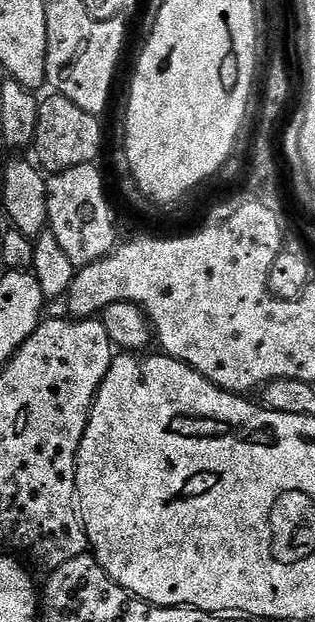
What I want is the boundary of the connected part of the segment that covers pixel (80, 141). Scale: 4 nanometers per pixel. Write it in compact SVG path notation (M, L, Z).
M51 92L48 95L47 99L44 97L40 101L37 112L33 151L38 165L48 175L54 175L77 168L78 165L94 163L103 150L103 126L99 123L102 121L96 115L85 112L85 108L77 108L77 104L63 94Z

